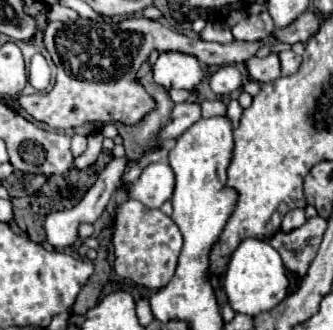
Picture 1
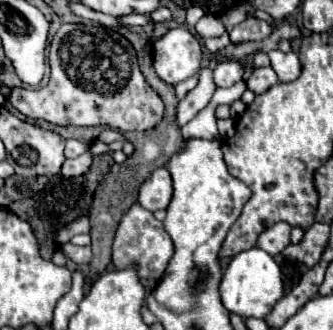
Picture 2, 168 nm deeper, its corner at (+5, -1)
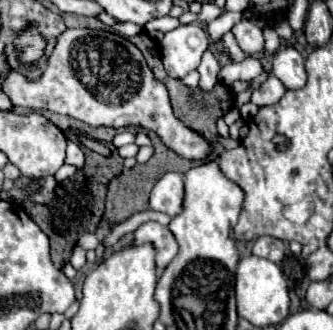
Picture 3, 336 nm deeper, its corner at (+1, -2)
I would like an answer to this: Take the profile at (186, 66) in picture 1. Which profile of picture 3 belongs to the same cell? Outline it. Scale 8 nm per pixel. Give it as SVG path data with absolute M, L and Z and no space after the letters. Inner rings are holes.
M197 24L179 26L167 32L161 40L161 56L167 74L171 78L183 78L189 70L195 70L207 46L209 38Z

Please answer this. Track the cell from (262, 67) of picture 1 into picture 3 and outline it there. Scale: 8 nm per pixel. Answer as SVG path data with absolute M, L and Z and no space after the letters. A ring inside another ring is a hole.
M271 74L271 76L267 78L267 82L253 92L251 102L257 104L257 106L271 106L271 104L277 104L277 102L283 98L283 94L285 94L283 84Z

